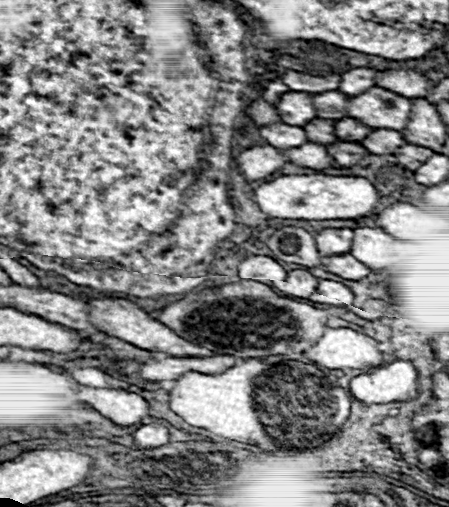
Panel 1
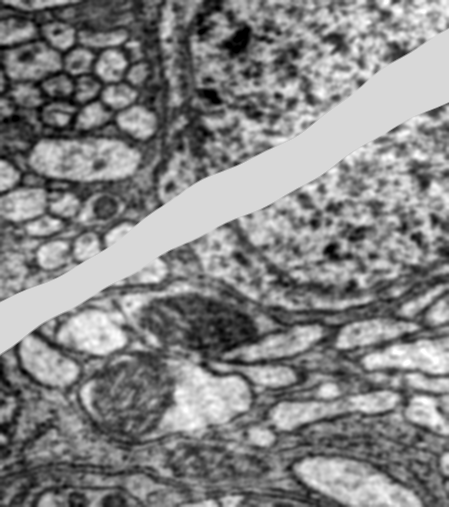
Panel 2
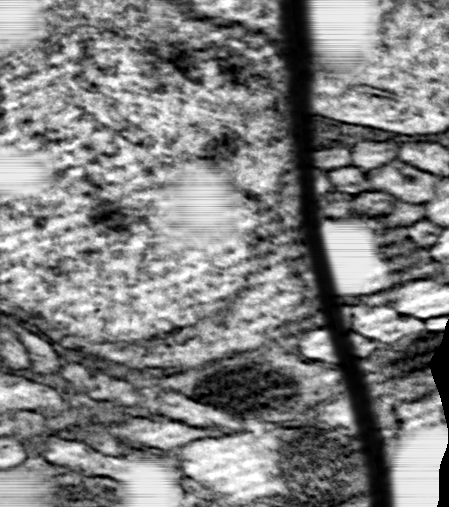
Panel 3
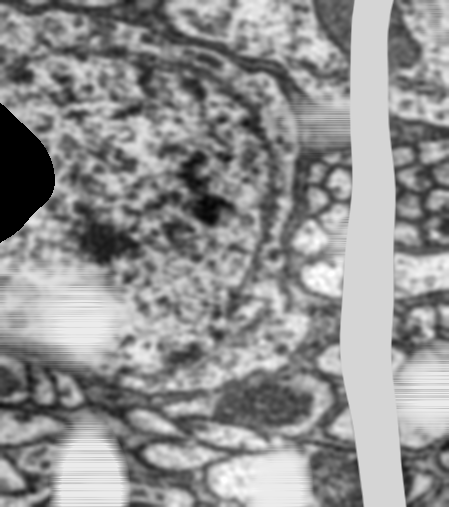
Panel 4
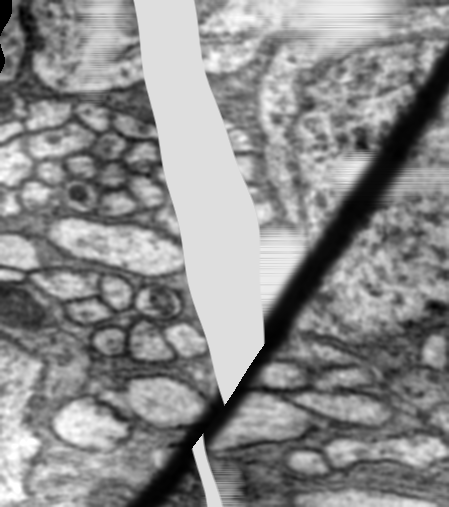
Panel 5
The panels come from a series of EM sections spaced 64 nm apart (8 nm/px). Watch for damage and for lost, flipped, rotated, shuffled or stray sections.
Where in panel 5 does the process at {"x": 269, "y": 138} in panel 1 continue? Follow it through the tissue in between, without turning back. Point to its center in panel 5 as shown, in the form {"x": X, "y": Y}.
{"x": 146, "y": 192}

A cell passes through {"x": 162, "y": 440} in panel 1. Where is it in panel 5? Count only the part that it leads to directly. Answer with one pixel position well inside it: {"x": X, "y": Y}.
{"x": 307, "y": 461}

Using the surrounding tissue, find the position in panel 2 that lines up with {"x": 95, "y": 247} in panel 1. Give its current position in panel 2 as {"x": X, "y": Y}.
{"x": 315, "y": 269}

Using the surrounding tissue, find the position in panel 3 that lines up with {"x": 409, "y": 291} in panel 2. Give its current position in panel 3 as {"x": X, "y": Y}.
{"x": 43, "y": 331}

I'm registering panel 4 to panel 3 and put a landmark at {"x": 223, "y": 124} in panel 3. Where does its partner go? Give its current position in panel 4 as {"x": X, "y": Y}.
{"x": 198, "y": 142}

